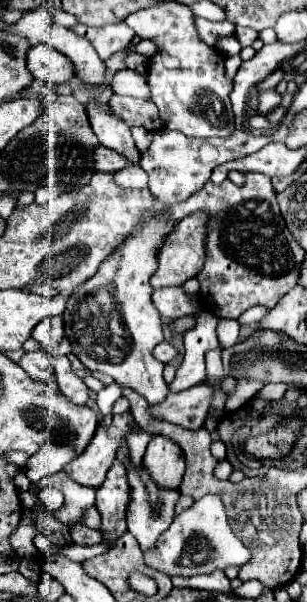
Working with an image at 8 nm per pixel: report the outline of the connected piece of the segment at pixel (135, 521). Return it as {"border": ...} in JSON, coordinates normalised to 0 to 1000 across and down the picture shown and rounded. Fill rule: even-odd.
{"border":[[[433,771],[414,774],[420,777],[420,801],[427,801],[427,841],[414,850],[414,880],[446,894],[446,900],[459,904],[459,914],[485,917],[505,910],[511,894],[544,880],[544,874],[557,870],[557,860],[570,857],[564,844],[570,834],[583,827],[583,817],[544,817],[544,814],[518,814],[485,794],[479,794],[479,781],[440,781]]]}

